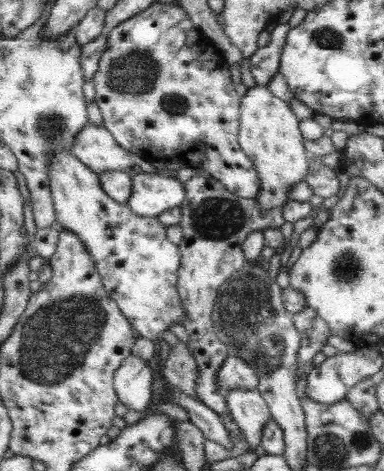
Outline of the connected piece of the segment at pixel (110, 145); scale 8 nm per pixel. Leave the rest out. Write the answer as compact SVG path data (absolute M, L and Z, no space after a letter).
M90 122L79 135L76 146L72 148L74 154L98 174L104 172L128 172L130 168L138 166L138 160L132 152L120 145L108 128Z

